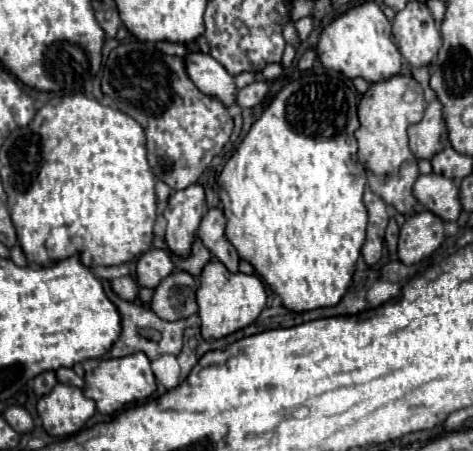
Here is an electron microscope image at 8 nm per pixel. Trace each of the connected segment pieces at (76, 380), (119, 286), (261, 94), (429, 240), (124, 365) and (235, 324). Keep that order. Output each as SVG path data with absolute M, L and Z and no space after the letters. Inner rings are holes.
M61 367L57 371L57 379L65 385L73 385L73 387L83 387L83 379L73 371L73 369L67 369L67 367Z
M131 277L113 279L111 289L117 293L117 297L123 297L125 301L135 301L137 299L137 283Z
M255 81L255 83L239 89L237 105L239 107L255 107L255 105L259 105L265 99L267 91L269 91L269 87L267 87L265 81Z
M421 211L407 217L399 235L399 259L405 265L415 265L427 259L445 241L445 221L431 211Z
M133 353L119 359L103 359L89 373L85 373L85 397L91 397L97 403L97 411L103 415L113 415L125 405L135 401L145 401L157 391L155 375L145 353Z
M211 261L205 265L201 277L199 277L199 289L197 289L197 305L199 305L199 317L201 317L201 335L205 341L209 339L221 339L225 335L231 335L247 325L251 325L259 313L263 311L267 303L267 291L259 277L243 275L243 273L229 273L225 265L219 261Z

